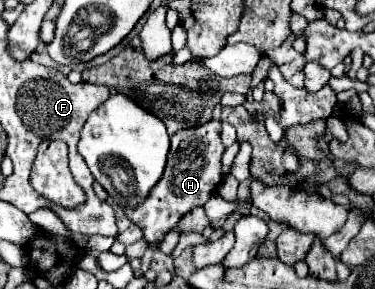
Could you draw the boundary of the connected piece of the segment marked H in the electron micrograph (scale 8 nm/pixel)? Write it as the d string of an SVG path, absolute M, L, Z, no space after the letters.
M208 121L206 125L174 133L170 137L170 153L166 169L162 173L162 181L154 185L150 197L146 197L142 205L136 205L134 209L124 209L126 217L132 223L140 225L148 243L160 243L164 235L172 231L188 211L204 207L204 203L218 191L218 185L224 181L222 153L226 149L220 139L220 129L220 121Z

